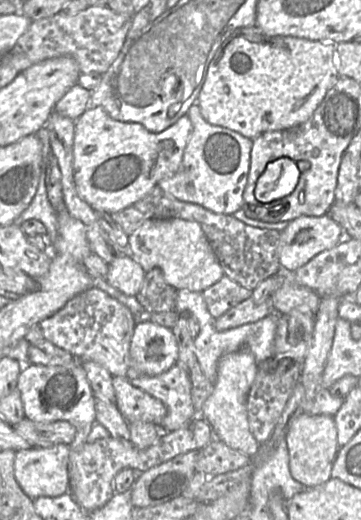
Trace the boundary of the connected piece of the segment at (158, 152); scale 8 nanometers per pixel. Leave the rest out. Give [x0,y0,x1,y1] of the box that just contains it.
[73,106,192,214]

